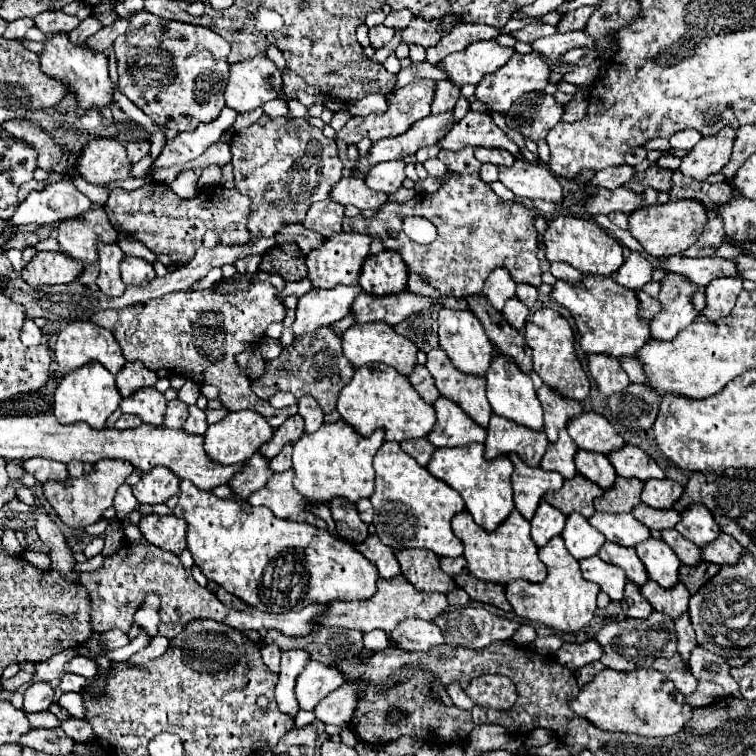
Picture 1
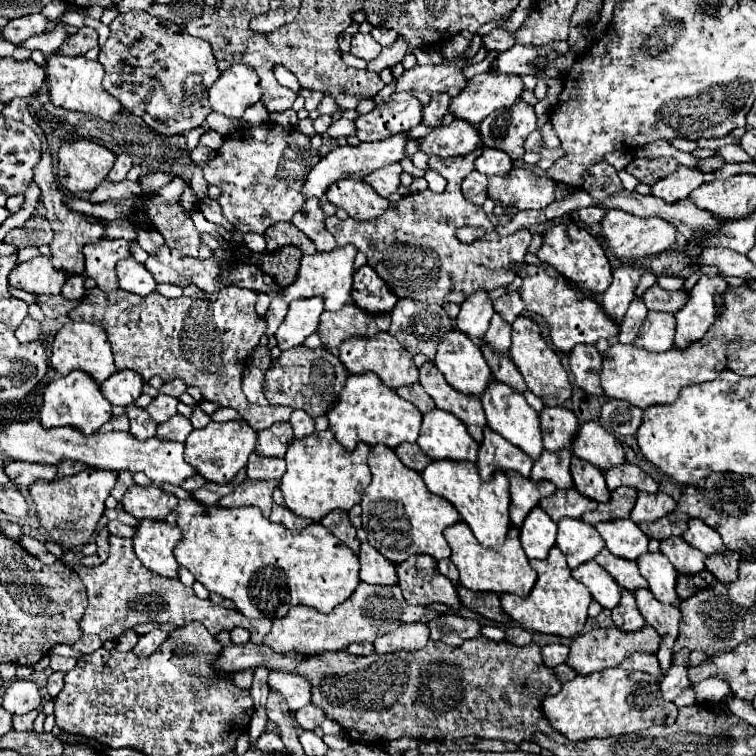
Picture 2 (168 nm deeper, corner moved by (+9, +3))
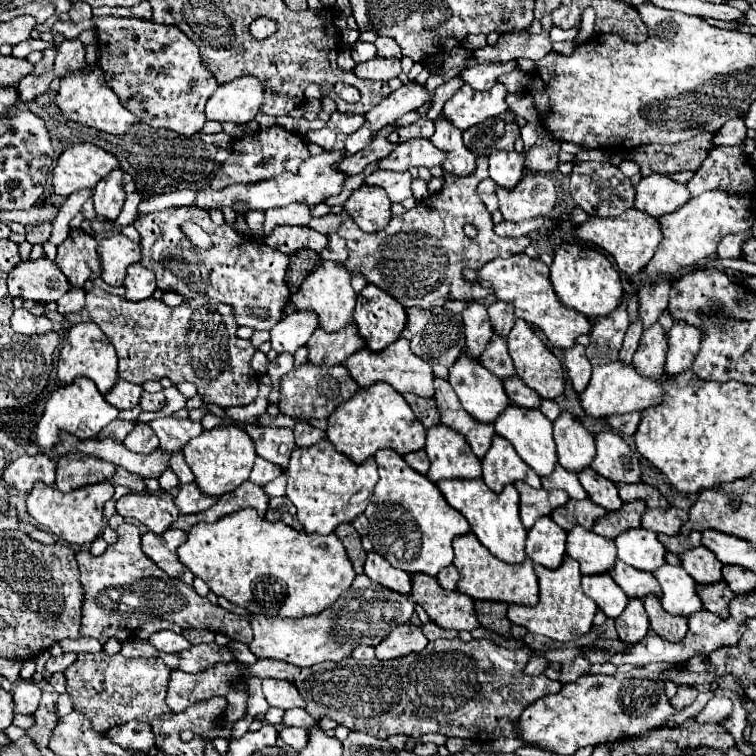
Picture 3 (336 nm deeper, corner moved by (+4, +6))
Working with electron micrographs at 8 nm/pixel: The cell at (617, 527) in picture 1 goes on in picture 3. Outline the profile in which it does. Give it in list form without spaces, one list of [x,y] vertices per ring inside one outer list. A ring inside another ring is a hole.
[[[636,527],[636,529],[628,529],[628,531],[620,533],[614,541],[616,541],[616,549],[618,549],[618,559],[640,571],[652,573],[654,569],[658,569],[664,563],[666,549],[656,539],[654,531]]]

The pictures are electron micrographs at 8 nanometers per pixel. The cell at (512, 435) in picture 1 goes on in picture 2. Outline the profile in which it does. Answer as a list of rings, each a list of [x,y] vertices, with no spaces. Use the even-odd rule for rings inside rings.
[[[485,428],[485,438],[479,446],[479,458],[477,458],[477,470],[481,480],[489,480],[497,470],[515,470],[523,478],[529,478],[533,460],[527,454],[521,454],[517,446],[501,438],[497,432]]]

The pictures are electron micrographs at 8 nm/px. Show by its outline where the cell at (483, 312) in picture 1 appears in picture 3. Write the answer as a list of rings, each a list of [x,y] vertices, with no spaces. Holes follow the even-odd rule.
[[[518,375],[506,377],[502,383],[504,383],[506,395],[510,397],[510,401],[514,405],[520,405],[520,407],[526,407],[526,409],[536,409],[540,405],[538,393],[534,389],[526,387],[526,383],[522,383],[522,379],[518,379]]]

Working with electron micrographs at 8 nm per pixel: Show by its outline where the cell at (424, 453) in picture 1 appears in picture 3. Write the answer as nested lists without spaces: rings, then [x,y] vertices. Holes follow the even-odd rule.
[[[424,449],[408,453],[404,459],[406,459],[406,463],[408,463],[412,469],[416,469],[418,473],[428,473],[428,469],[430,469],[430,459],[428,459],[428,455],[426,455]]]

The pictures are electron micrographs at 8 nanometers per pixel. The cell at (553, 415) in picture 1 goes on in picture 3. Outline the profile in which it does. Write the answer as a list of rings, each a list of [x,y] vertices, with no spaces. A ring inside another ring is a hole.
[[[562,411],[554,421],[554,441],[558,463],[568,471],[580,471],[594,457],[594,437],[568,411]]]

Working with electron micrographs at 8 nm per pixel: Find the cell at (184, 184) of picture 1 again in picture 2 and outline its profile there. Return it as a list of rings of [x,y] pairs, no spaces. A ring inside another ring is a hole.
[[[187,186],[183,196],[181,196],[181,206],[187,210],[199,210],[199,198],[195,196],[195,192]]]

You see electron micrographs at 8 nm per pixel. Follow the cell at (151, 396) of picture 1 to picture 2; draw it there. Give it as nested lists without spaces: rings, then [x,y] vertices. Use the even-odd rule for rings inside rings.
[[[131,404],[131,406],[127,408],[127,416],[129,416],[129,420],[131,420],[129,432],[133,434],[133,438],[137,438],[137,440],[147,440],[147,438],[153,438],[153,436],[155,436],[157,424],[153,422],[153,418],[149,418],[149,414],[147,414],[145,408],[137,408],[135,404]]]

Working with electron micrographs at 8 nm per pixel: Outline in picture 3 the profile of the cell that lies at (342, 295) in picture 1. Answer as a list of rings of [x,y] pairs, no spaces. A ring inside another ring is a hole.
[[[296,309],[288,317],[284,317],[272,331],[270,343],[276,353],[294,353],[298,347],[306,345],[314,329],[318,327],[318,315],[314,311]]]

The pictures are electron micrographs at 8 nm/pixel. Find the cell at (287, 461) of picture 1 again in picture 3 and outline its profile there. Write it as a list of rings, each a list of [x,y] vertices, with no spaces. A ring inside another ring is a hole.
[[[256,457],[256,463],[254,463],[254,469],[250,473],[250,481],[258,483],[258,485],[266,485],[270,481],[274,481],[276,477],[280,477],[284,473],[284,469],[276,463],[270,463],[262,457]]]

